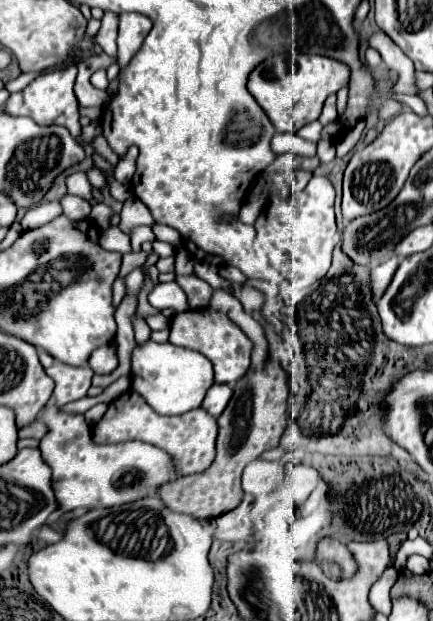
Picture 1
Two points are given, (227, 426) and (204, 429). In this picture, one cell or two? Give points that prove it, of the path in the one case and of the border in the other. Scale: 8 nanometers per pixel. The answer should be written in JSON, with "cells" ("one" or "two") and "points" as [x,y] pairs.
{"cells":"two","points":[[179,476],[187,477],[188,475],[200,474],[204,471],[207,471],[212,466],[212,463],[216,458],[216,443],[218,436],[217,418]]}

